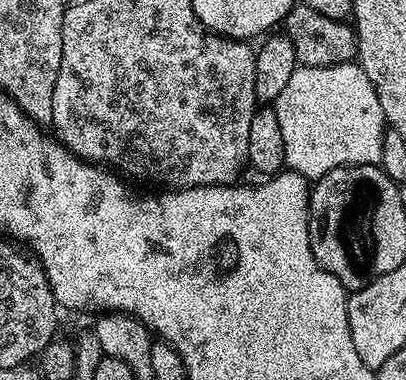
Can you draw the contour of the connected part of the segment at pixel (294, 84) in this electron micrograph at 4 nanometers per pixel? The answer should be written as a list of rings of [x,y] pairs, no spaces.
[[[358,63],[334,64],[333,66],[296,67],[293,78],[285,85],[285,90],[273,101],[273,109],[281,126],[284,138],[284,158],[286,167],[300,172],[308,181],[320,180],[329,170],[344,168],[350,164],[378,164],[381,162],[381,146],[385,121],[381,102],[373,82]]]

